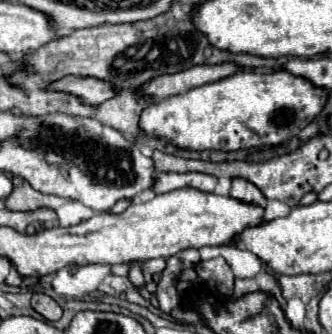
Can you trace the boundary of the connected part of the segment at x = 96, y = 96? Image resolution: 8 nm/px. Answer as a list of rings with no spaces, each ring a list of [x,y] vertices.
[[[66,76],[58,82],[54,82],[50,86],[52,90],[64,90],[64,92],[70,92],[78,98],[82,98],[84,104],[90,104],[90,106],[98,106],[100,102],[108,100],[114,96],[114,90],[108,82],[102,82],[98,78],[76,78],[76,76]]]

